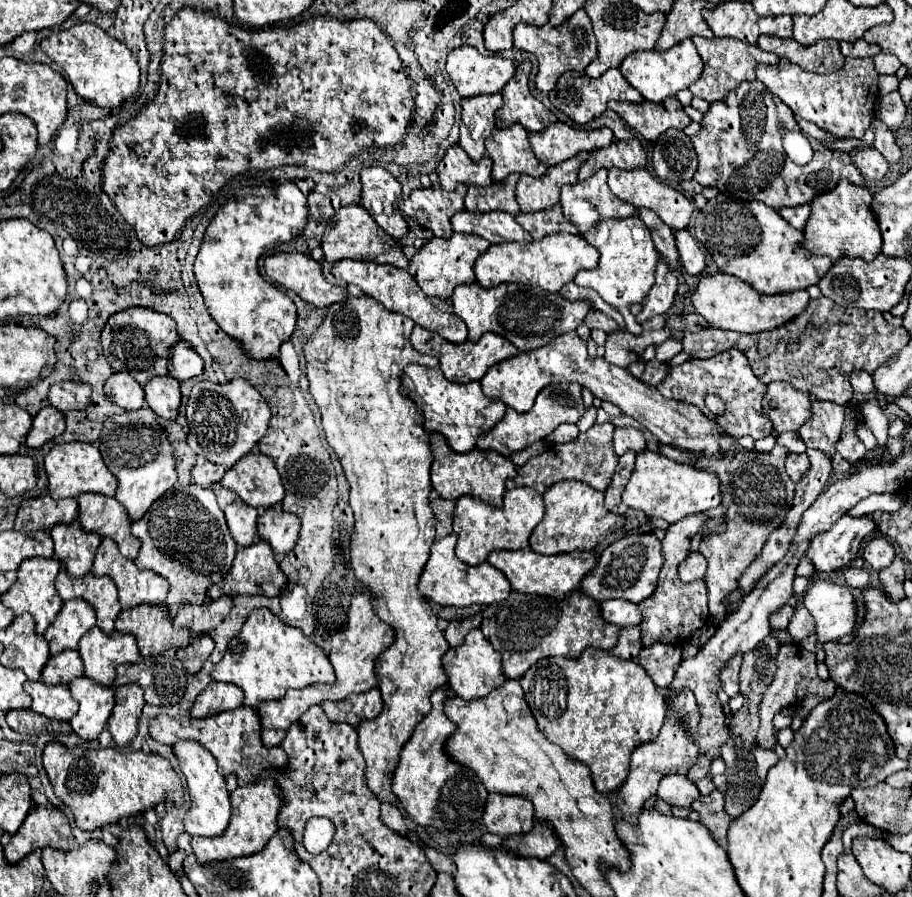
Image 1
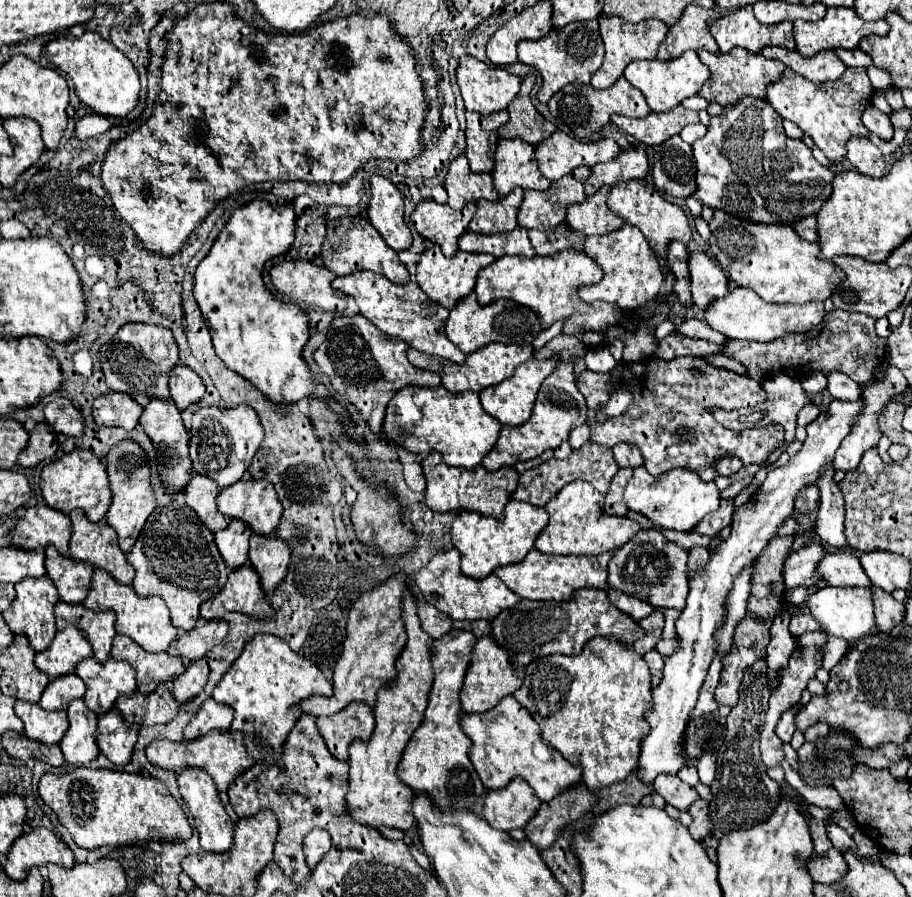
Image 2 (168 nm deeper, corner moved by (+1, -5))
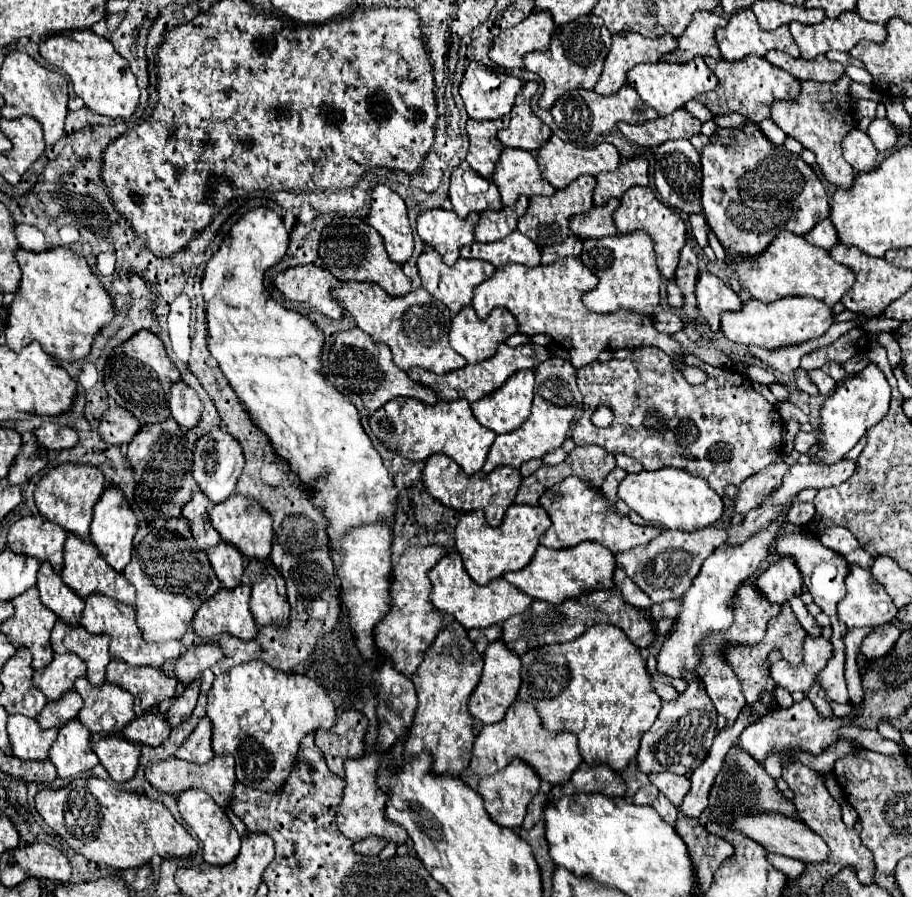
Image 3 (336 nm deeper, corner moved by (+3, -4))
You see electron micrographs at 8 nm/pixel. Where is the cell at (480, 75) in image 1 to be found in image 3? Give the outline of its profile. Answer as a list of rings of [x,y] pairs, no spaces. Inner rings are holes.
[[[469,62],[459,94],[473,120],[497,120],[511,112],[523,82],[509,74],[495,74],[479,62]]]

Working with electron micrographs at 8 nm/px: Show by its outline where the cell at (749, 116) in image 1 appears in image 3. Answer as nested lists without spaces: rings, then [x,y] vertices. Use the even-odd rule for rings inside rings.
[[[751,120],[745,130],[719,128],[701,150],[701,164],[703,214],[711,232],[733,258],[755,258],[765,252],[779,230],[803,236],[827,218],[827,194],[813,168],[797,154],[771,144]],[[755,202],[763,202],[763,206],[755,206]]]

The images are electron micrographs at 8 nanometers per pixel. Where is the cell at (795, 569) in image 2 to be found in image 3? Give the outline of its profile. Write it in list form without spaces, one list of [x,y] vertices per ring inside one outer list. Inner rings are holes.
[[[781,558],[755,580],[755,588],[763,594],[763,598],[767,598],[767,602],[785,604],[801,594],[803,580],[797,566],[789,558]]]

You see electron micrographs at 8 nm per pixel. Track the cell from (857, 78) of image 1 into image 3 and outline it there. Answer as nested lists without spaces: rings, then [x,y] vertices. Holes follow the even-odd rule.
[[[843,76],[837,82],[831,84],[821,84],[821,82],[801,82],[801,94],[793,102],[775,102],[771,108],[771,118],[773,122],[791,138],[803,144],[803,148],[815,152],[815,160],[827,178],[827,182],[839,186],[839,188],[851,188],[855,174],[853,168],[845,162],[841,154],[841,140],[843,136],[855,128],[855,118],[853,116],[853,106],[851,106],[851,96],[849,96],[849,84],[851,78]]]

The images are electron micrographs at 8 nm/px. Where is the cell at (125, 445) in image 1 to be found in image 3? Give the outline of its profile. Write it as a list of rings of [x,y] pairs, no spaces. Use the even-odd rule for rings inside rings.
[[[107,486],[101,500],[95,504],[89,540],[91,544],[95,544],[95,548],[103,554],[103,558],[107,560],[107,564],[111,564],[115,572],[123,572],[127,562],[131,562],[131,540],[135,532],[137,532],[137,518],[129,508],[123,492],[115,486]]]

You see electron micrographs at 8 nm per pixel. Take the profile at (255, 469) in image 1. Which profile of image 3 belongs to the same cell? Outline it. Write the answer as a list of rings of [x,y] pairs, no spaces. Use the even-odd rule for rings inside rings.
[[[233,494],[227,502],[221,502],[217,506],[211,508],[209,512],[213,528],[221,534],[221,540],[235,546],[247,560],[267,560],[271,554],[271,546],[273,546],[273,520],[269,518],[269,514],[257,506],[251,498],[243,498]]]

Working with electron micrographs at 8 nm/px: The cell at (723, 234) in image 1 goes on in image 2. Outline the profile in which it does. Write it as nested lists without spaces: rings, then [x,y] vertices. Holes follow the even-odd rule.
[[[721,209],[713,213],[713,219],[709,221],[711,237],[709,237],[709,249],[721,269],[727,271],[729,279],[735,281],[739,287],[753,289],[761,299],[767,303],[807,303],[807,301],[825,301],[831,291],[845,279],[845,273],[833,263],[833,261],[819,261],[819,245],[809,243],[801,239],[793,227],[785,225],[765,225],[765,223],[749,223],[745,219],[737,219],[735,215],[729,215]]]

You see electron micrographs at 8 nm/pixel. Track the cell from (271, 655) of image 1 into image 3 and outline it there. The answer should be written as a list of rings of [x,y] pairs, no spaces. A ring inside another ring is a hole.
[[[245,662],[229,672],[221,674],[213,688],[209,690],[209,702],[207,702],[207,718],[213,724],[213,752],[219,754],[231,754],[235,758],[237,768],[237,780],[243,786],[263,790],[267,794],[275,794],[283,788],[285,780],[289,778],[295,762],[301,740],[319,728],[327,730],[335,724],[335,706],[331,698],[323,692],[323,688],[307,678],[307,676],[295,676],[277,672],[271,666],[263,662]]]

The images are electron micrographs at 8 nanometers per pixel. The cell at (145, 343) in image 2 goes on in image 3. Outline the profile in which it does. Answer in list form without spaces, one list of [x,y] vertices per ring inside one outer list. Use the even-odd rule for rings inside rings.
[[[141,330],[131,340],[127,340],[123,346],[115,348],[109,356],[109,362],[105,366],[105,390],[113,398],[113,402],[127,412],[133,414],[141,424],[155,424],[165,422],[169,418],[167,400],[171,396],[171,386],[179,382],[179,372],[169,360],[163,342],[147,332]]]

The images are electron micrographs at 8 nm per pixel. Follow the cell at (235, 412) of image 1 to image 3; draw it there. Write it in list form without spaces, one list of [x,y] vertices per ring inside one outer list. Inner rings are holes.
[[[215,428],[207,436],[203,436],[195,446],[193,478],[197,480],[199,490],[211,500],[211,504],[219,504],[219,502],[225,502],[235,492],[235,484],[243,470],[243,464],[245,464],[245,458],[239,442],[235,442],[235,438],[231,438],[221,428]]]

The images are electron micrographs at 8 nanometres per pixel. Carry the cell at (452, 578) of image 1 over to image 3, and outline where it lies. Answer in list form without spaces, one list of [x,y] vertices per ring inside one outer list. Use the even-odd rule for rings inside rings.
[[[453,550],[447,556],[443,556],[429,572],[429,578],[433,582],[433,592],[431,592],[431,602],[439,608],[449,612],[461,626],[465,626],[465,630],[471,628],[489,628],[493,624],[501,624],[507,618],[521,614],[523,610],[527,610],[527,606],[531,606],[533,598],[523,594],[519,588],[515,588],[513,584],[509,584],[505,578],[495,578],[493,582],[489,582],[487,586],[479,586],[475,584],[469,574],[463,568],[461,556]]]

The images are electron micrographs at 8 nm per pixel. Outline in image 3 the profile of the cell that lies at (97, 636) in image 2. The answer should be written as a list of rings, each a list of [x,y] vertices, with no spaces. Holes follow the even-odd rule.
[[[57,622],[51,632],[51,648],[55,654],[73,652],[87,664],[87,680],[91,686],[101,686],[105,682],[105,670],[111,660],[105,636],[87,634],[81,626],[71,628]]]

